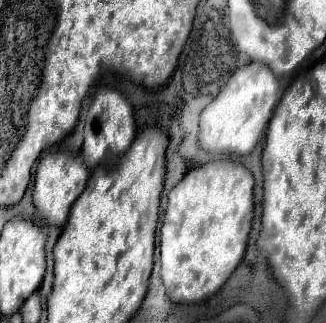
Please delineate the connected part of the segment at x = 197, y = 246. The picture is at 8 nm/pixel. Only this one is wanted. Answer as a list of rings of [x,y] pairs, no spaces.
[[[210,161],[190,169],[184,179],[168,193],[168,207],[160,231],[160,275],[170,301],[196,303],[214,295],[238,267],[244,257],[252,217],[254,217],[254,179],[252,173],[236,161]]]

